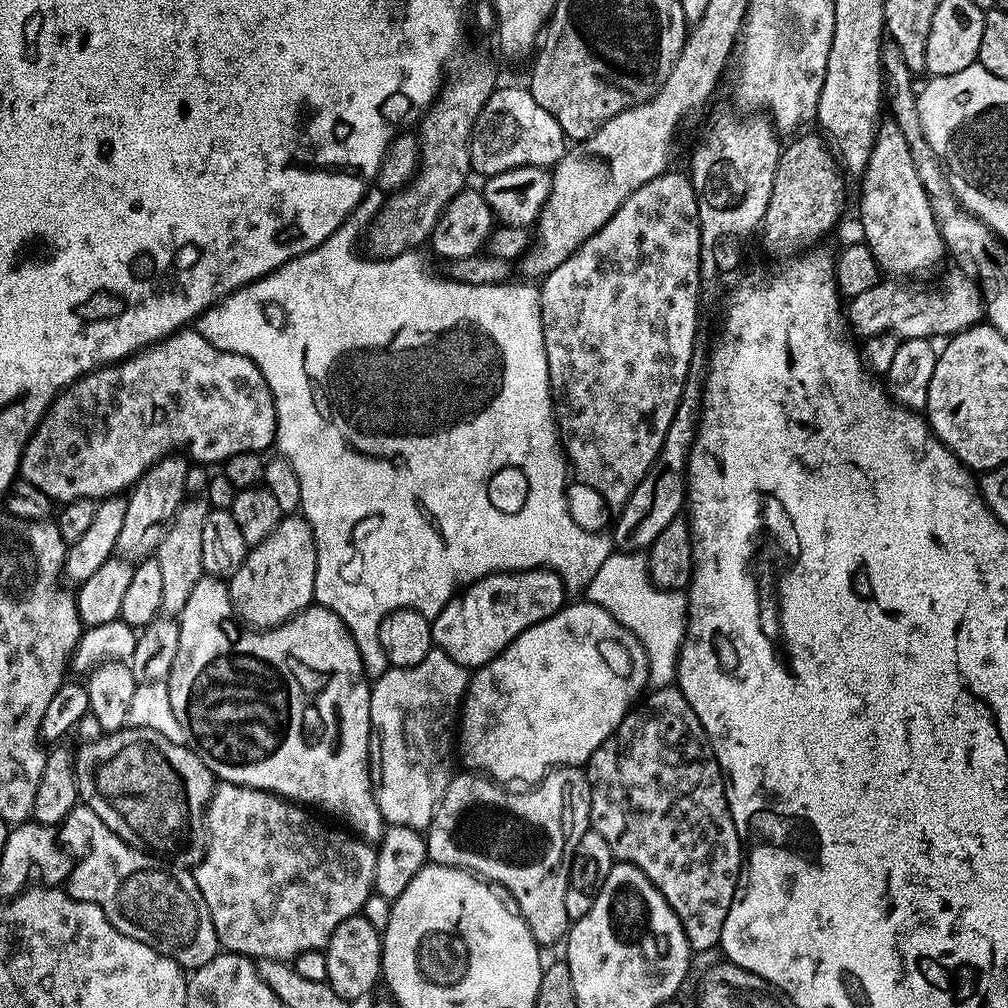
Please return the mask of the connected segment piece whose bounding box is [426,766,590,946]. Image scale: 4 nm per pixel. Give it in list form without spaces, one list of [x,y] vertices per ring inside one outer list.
[[[557,766],[531,790],[509,790],[483,774],[471,770],[461,773],[461,776],[460,773],[453,775],[446,786],[446,794],[432,815],[432,825],[426,830],[429,861],[463,868],[493,885],[501,884],[516,899],[515,907],[528,923],[537,944],[547,946],[559,940],[561,943],[570,927],[566,914],[566,882],[574,846],[578,846],[578,838],[590,830],[587,775],[576,766]]]

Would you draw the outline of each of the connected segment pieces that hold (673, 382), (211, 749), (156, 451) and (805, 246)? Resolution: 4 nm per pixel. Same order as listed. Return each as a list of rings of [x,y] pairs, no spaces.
[[[669,170],[656,176],[646,186],[638,186],[622,206],[608,219],[606,226],[598,230],[558,270],[543,277],[540,289],[540,321],[542,322],[542,338],[546,350],[546,366],[548,367],[548,385],[552,388],[552,403],[556,431],[560,437],[560,446],[566,460],[618,460],[618,476],[634,476],[641,481],[646,470],[658,458],[658,450],[662,450],[662,438],[666,438],[666,430],[670,427],[670,418],[674,418],[674,410],[678,410],[678,402],[682,398],[684,383],[690,370],[692,351],[698,347],[696,340],[696,315],[702,311],[700,303],[700,223],[698,222],[698,202],[691,179],[675,170]]]
[[[205,574],[200,577],[198,586],[194,586],[193,592],[190,593],[190,599],[186,601],[186,606],[178,613],[178,621],[180,623],[178,652],[174,657],[172,669],[166,677],[170,690],[170,707],[174,709],[174,718],[178,718],[178,726],[182,726],[182,730],[186,730],[186,744],[194,754],[198,754],[198,758],[202,758],[202,762],[212,771],[212,775],[216,777],[217,781],[261,788],[301,806],[320,804],[322,811],[329,812],[330,815],[337,816],[340,820],[345,820],[349,824],[345,825],[360,839],[379,842],[384,836],[386,825],[382,818],[382,810],[378,810],[374,791],[374,776],[370,771],[370,745],[372,742],[370,694],[372,689],[369,677],[364,674],[364,663],[358,654],[358,646],[354,642],[350,630],[342,622],[342,618],[338,618],[338,614],[334,614],[334,610],[329,608],[309,606],[276,628],[240,632],[241,625],[234,619],[234,609],[232,599],[228,597],[227,583],[223,579]]]
[[[181,330],[175,332],[173,336],[166,337],[165,340],[151,344],[149,348],[142,348],[140,351],[132,353],[117,364],[105,364],[102,368],[88,372],[56,395],[56,399],[46,410],[44,417],[40,419],[40,424],[34,430],[34,434],[26,442],[24,453],[20,459],[19,475],[23,479],[34,482],[34,486],[38,486],[38,490],[42,490],[42,494],[46,494],[54,502],[70,500],[95,500],[99,502],[110,496],[127,493],[132,485],[137,484],[143,478],[145,472],[149,472],[159,460],[163,460],[173,450],[188,448],[189,453],[187,452],[187,455],[195,463],[205,466],[213,466],[212,464],[220,466],[239,452],[267,453],[267,448],[271,449],[275,442],[276,399],[270,394],[270,386],[266,382],[266,378],[262,378],[262,370],[258,370],[258,366],[248,356],[230,354],[210,346],[210,342],[206,342],[206,338],[202,338],[202,334],[198,331]]]
[[[797,135],[792,145],[785,147],[778,158],[778,170],[774,170],[774,186],[770,190],[770,202],[766,206],[762,233],[764,248],[776,258],[791,258],[805,250],[811,249],[815,240],[820,240],[840,220],[840,211],[844,208],[844,179],[835,155],[819,135]]]

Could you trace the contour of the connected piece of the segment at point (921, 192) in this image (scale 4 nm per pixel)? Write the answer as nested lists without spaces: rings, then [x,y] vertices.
[[[888,118],[883,121],[876,129],[876,141],[874,146],[870,150],[870,158],[866,162],[864,171],[859,177],[860,180],[860,228],[864,231],[862,236],[863,243],[867,244],[868,249],[871,250],[872,256],[876,259],[876,265],[879,266],[881,273],[887,274],[892,278],[920,278],[923,272],[928,272],[940,259],[945,259],[946,249],[944,246],[944,239],[940,233],[940,227],[938,222],[934,218],[932,213],[932,207],[930,206],[930,198],[926,194],[926,190],[922,186],[922,180],[918,178],[918,170],[914,166],[914,160],[910,154],[910,148],[906,142],[906,138],[902,134],[902,130],[898,130],[896,121]]]

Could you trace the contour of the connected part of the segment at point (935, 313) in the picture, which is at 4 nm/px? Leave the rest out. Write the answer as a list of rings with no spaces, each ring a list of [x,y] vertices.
[[[963,270],[948,272],[940,288],[919,288],[916,282],[897,282],[892,278],[881,279],[862,294],[851,297],[846,304],[846,324],[860,338],[892,332],[901,340],[936,336],[951,338],[981,323],[986,316],[986,301],[977,281]]]

